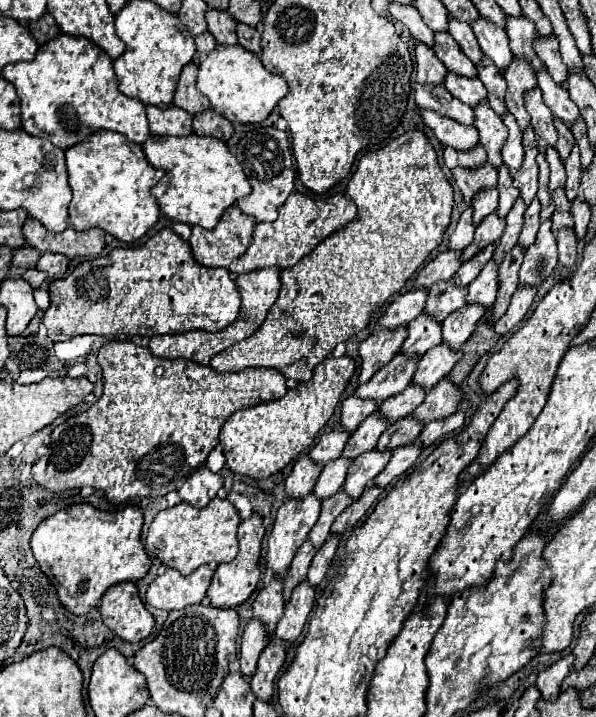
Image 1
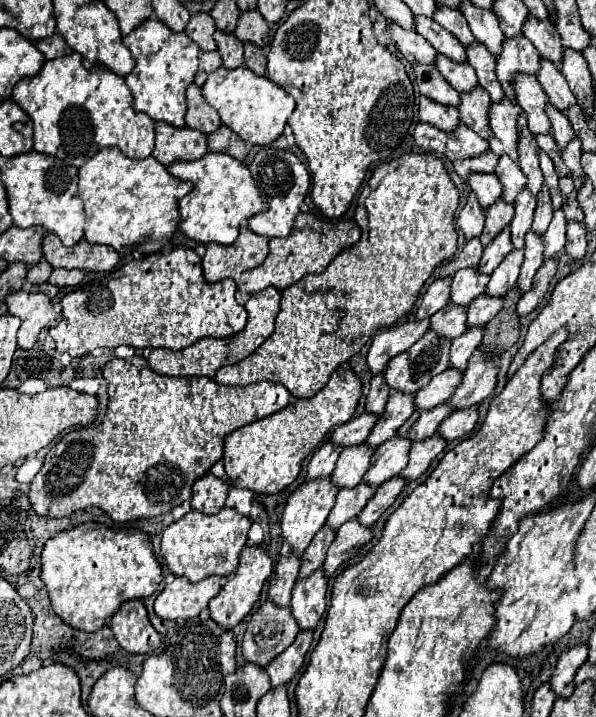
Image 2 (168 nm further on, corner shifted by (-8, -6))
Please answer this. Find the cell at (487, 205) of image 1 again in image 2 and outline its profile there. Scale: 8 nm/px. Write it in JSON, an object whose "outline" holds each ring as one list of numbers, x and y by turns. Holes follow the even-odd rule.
{"outline":[[469,173,467,185,475,191,483,209,487,209,491,201,501,197,501,183,493,173]]}

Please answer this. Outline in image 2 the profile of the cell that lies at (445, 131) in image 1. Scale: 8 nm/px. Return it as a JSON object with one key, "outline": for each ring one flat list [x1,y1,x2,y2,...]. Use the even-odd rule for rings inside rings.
{"outline":[[421,97,419,119,441,131,453,131,459,123,459,113,457,113,457,107,441,105,429,97]]}

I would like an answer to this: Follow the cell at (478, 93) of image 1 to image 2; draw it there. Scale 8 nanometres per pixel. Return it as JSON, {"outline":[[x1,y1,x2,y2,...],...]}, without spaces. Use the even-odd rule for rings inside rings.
{"outline":[[437,53,435,57,435,67,439,69,439,73,459,91,471,91,477,87,477,75,473,71,473,67,469,63,455,63,451,59,447,59,445,55]]}

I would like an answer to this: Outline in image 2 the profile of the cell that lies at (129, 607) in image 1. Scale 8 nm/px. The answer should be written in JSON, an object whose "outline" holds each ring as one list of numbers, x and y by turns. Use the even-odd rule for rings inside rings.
{"outline":[[141,599,123,603,111,617,111,629,117,643,129,653,151,655,161,645,161,635,149,623,147,609]]}

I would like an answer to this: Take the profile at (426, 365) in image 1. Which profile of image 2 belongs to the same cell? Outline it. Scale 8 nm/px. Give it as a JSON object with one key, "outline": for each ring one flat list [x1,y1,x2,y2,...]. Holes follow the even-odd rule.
{"outline":[[467,327,467,331,459,339,453,339,451,367,461,369,461,371,467,369,467,361,473,355,473,351,479,347,479,343,483,339,483,331,485,331,485,327]]}

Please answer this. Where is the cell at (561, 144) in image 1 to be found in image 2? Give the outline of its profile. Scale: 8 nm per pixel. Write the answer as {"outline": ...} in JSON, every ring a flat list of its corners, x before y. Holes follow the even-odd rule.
{"outline":[[547,105,545,111,547,111,547,117,549,117,549,121,551,121,553,137,555,137,557,145,559,145,559,149,563,149,563,147,565,147,565,145,575,137,575,131,571,129,571,123,569,123,567,115,561,113,557,107]]}

